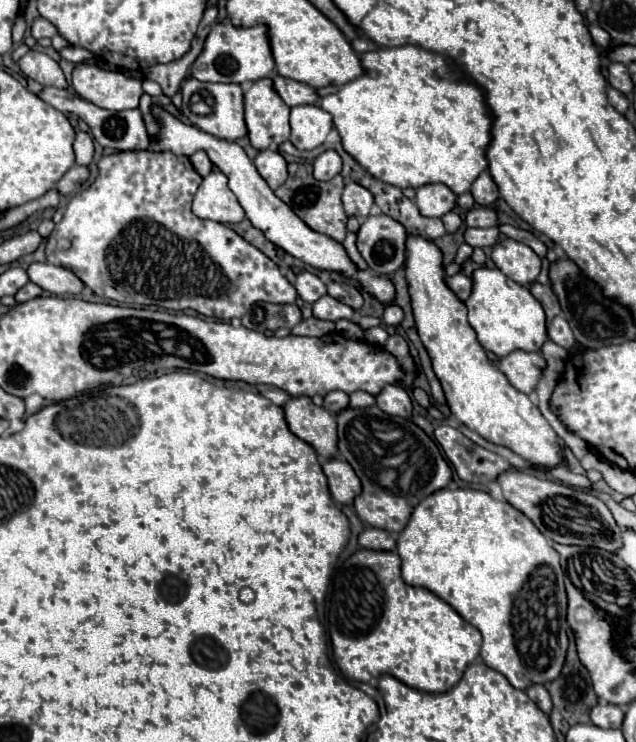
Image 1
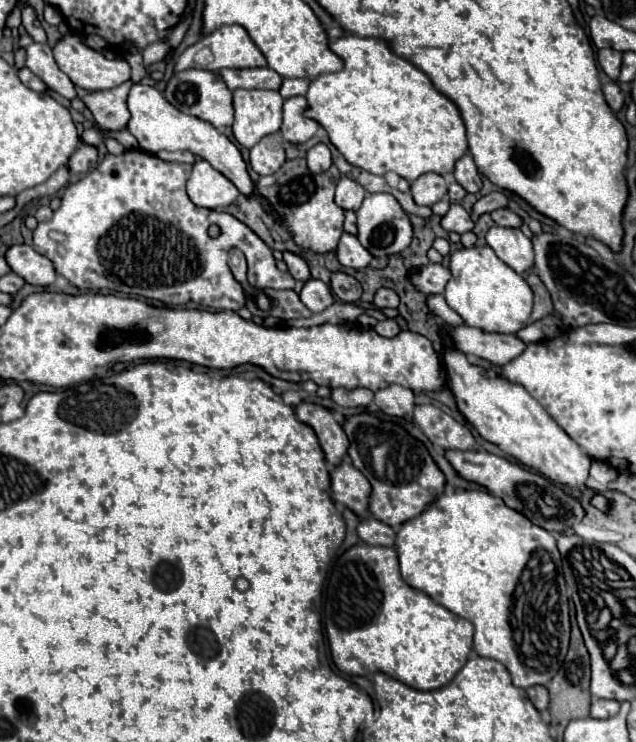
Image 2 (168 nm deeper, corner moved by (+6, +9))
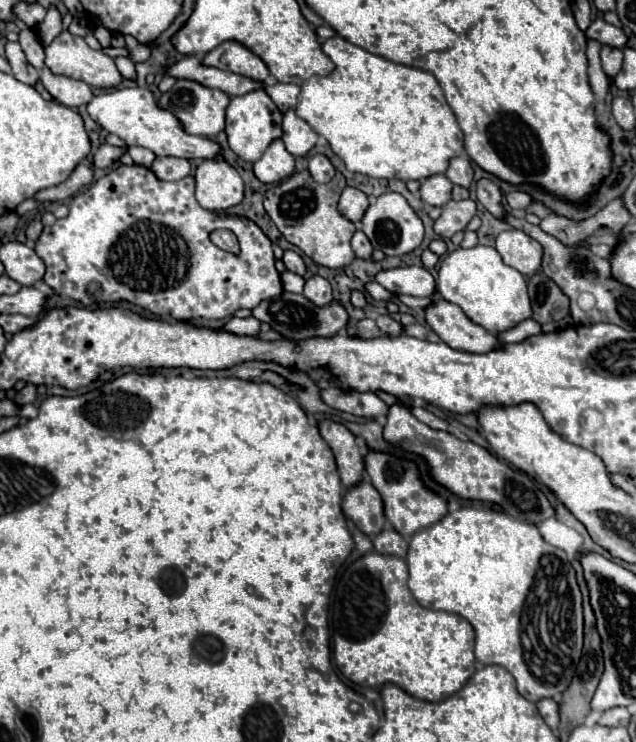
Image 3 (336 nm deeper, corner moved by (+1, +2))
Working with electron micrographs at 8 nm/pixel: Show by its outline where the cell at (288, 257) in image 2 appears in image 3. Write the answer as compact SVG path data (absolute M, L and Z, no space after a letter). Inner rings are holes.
M285 250L285 254L283 254L283 264L285 264L285 268L287 270L291 270L291 272L295 272L295 274L305 274L305 264L303 264L303 260L301 260L301 256L297 254L297 252L293 252L293 250Z

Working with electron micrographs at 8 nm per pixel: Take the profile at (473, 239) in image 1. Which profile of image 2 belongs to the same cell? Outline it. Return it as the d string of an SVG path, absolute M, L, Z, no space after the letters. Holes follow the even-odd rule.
M452 203L450 211L442 217L442 227L446 231L454 231L462 235L474 229L474 221L470 219L470 213L464 207L460 207L458 203Z

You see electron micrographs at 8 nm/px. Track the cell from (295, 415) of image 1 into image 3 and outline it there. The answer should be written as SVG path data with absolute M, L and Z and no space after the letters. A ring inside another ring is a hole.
M333 420L319 422L319 432L335 454L343 486L347 490L357 486L357 482L363 480L365 462L359 452L359 446L355 448L355 436L343 424L337 424Z

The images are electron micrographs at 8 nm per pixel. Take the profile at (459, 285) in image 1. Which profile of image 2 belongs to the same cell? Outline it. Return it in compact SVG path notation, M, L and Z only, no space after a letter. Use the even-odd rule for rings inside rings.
M428 263L418 273L412 273L410 279L416 285L416 289L426 295L444 295L444 287L448 285L448 279L452 279L452 273L446 265Z

